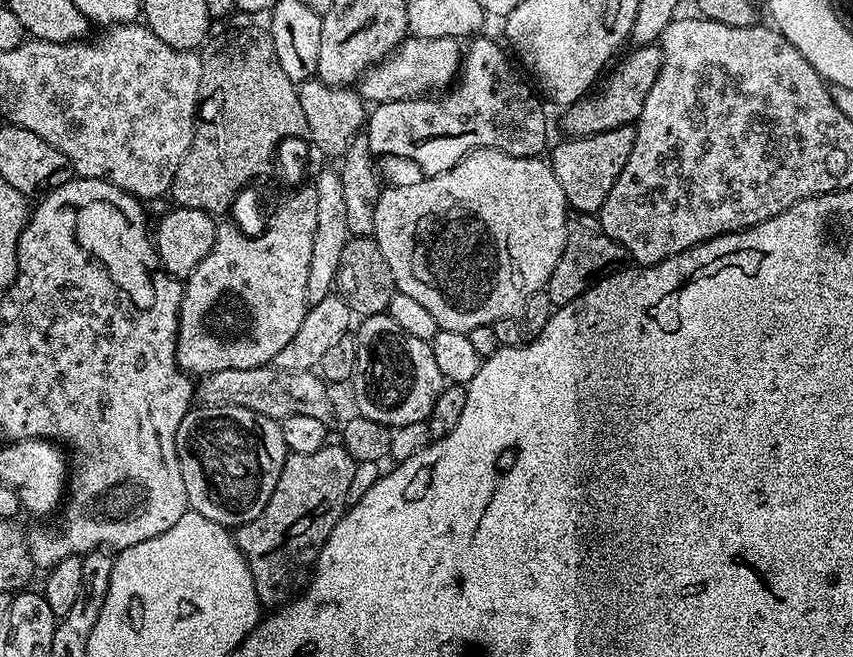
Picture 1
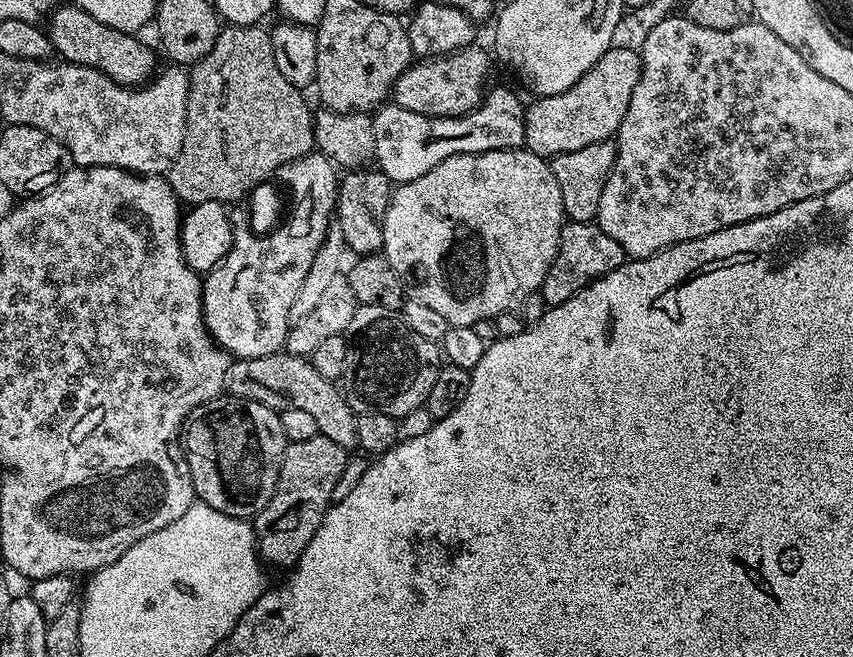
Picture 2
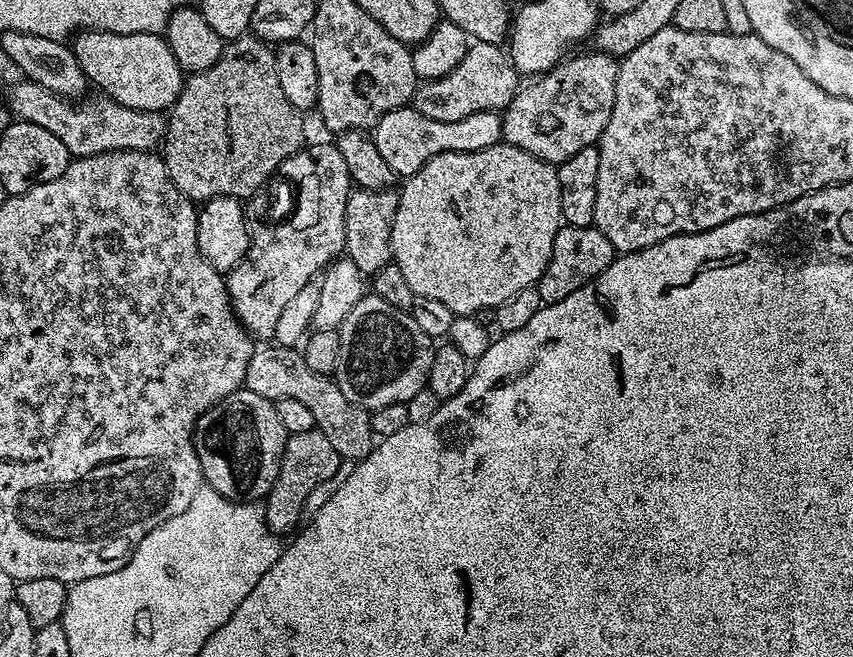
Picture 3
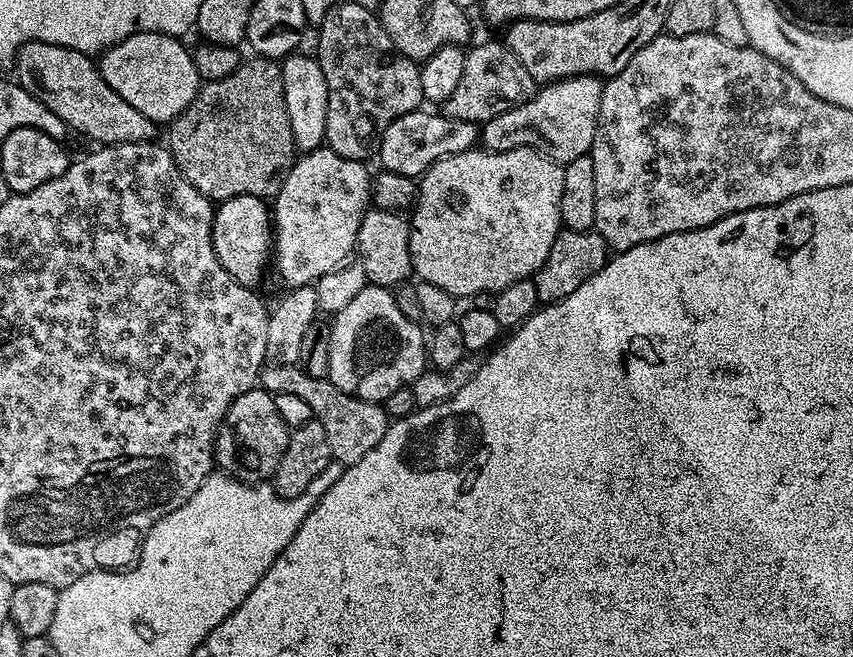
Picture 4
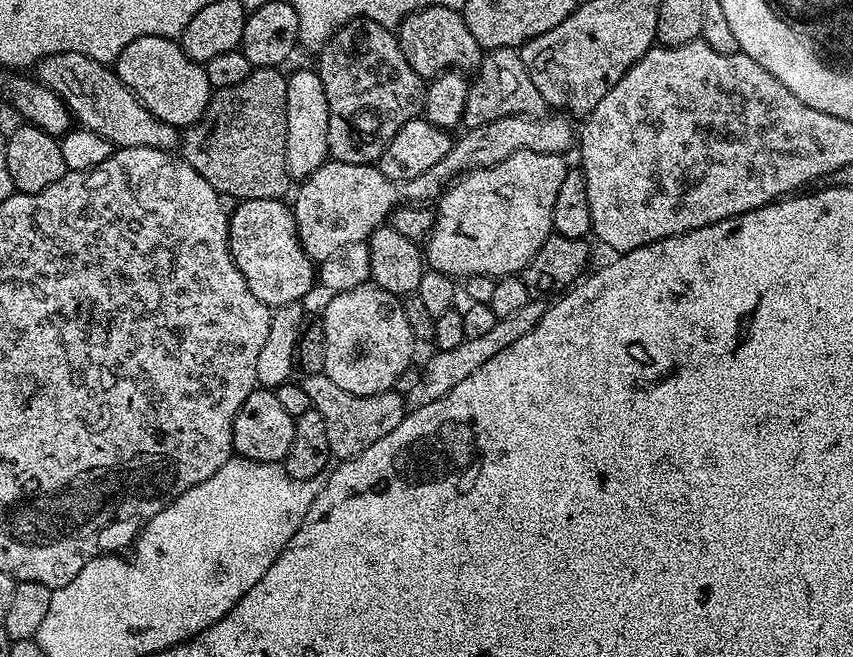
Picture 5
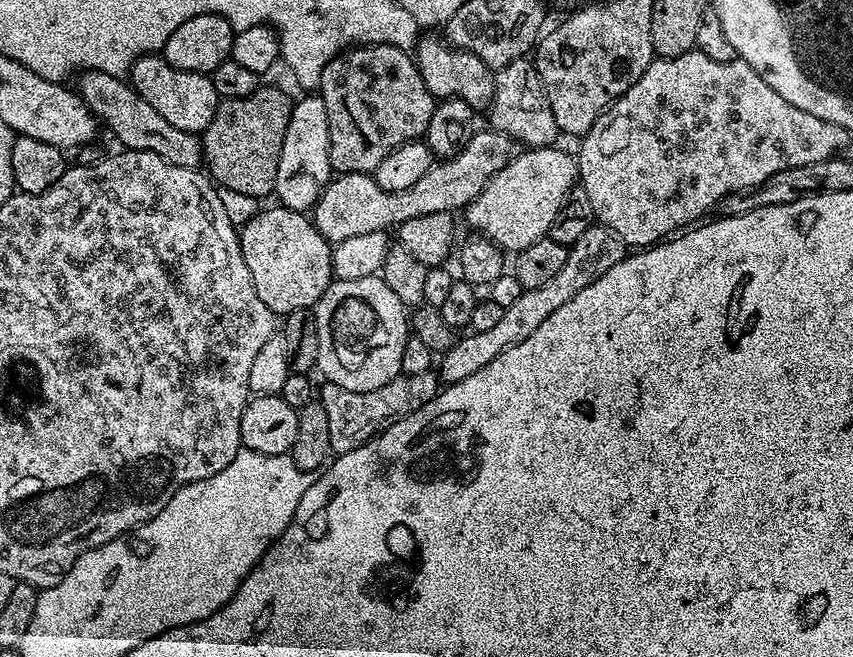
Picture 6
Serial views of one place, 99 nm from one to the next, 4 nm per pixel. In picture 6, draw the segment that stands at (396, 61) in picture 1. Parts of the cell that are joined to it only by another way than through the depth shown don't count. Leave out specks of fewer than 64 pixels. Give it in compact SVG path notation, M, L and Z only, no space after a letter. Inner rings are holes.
M521 58L510 62L495 73L496 85L491 104L487 105L488 120L493 129L515 140L517 145L529 148L551 148L561 135L554 122L554 110L546 98L546 90L538 78L538 70L531 59Z

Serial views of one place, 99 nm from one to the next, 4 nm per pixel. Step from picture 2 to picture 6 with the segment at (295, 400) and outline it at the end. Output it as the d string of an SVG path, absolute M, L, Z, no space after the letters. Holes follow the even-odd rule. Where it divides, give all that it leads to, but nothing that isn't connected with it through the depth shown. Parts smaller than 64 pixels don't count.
M432 370L422 374L398 375L386 382L386 386L378 386L378 390L369 392L346 390L342 386L327 382L321 385L318 388L318 402L322 410L326 410L326 419L330 426L330 446L336 454L362 446L403 416L426 406L426 402L436 397L442 387L437 373Z

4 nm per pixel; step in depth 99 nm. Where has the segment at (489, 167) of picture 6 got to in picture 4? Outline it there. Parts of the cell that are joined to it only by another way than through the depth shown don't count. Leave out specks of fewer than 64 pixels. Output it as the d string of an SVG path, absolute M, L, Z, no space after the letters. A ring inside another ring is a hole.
M571 76L565 80L554 80L545 83L537 91L536 95L530 97L524 104L490 118L478 132L478 140L489 152L505 152L515 148L532 148L535 152L541 152L563 166L569 164L574 158L589 155L592 151L594 134L598 126L598 110L602 102L604 84L595 76ZM327 146L303 153L306 157L306 172L312 180L312 204L300 204L300 222L296 226L284 224L284 234L274 234L274 268L280 271L280 280L289 289L311 285L326 270L334 270L342 261L353 255L358 238L358 226L370 207L372 198L372 176L368 164L359 160L342 158L334 149Z

